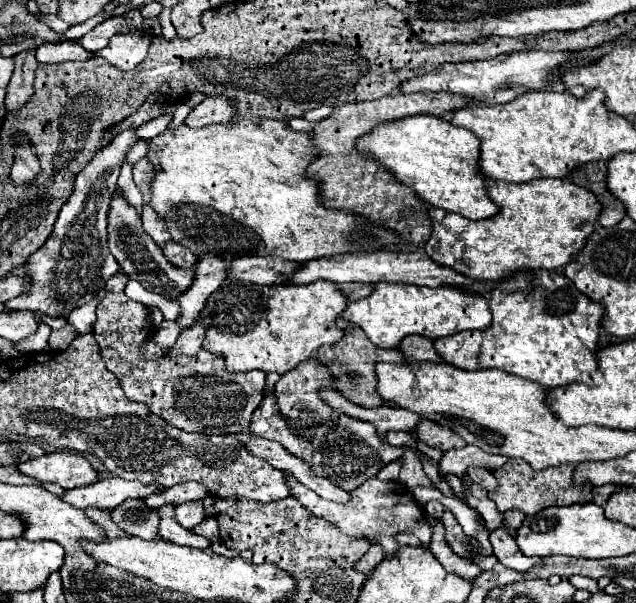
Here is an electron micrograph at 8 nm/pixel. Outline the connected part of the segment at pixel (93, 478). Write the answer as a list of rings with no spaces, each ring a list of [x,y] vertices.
[[[69,451],[47,453],[39,459],[29,459],[17,467],[23,475],[39,479],[41,483],[59,483],[63,489],[83,487],[99,481],[99,473],[95,471],[95,467],[83,455]]]

